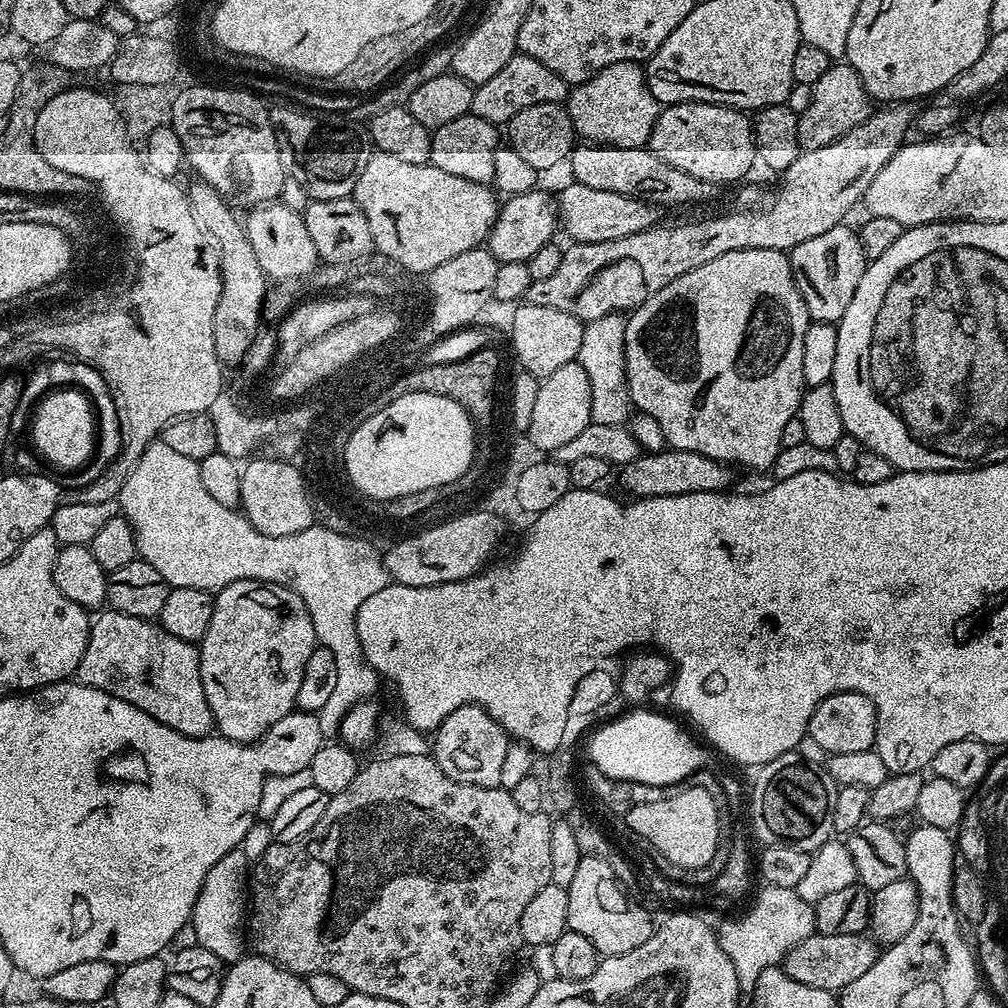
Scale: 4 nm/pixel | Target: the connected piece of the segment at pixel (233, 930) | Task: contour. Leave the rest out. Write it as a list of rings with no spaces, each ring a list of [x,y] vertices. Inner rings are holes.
[[[244,850],[226,854],[206,874],[198,902],[194,902],[191,924],[198,934],[199,947],[210,950],[225,965],[237,964],[246,954],[246,913],[250,908],[250,860]]]

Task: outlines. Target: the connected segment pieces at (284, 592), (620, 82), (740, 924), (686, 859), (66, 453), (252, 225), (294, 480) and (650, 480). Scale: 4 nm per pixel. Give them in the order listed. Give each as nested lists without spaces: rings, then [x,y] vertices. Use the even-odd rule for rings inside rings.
[[[239,580],[230,582],[230,586],[219,589],[214,596],[214,614],[210,614],[210,626],[206,626],[206,634],[198,641],[202,690],[206,694],[206,702],[210,706],[215,731],[239,744],[252,744],[255,740],[264,737],[270,730],[270,726],[274,726],[274,722],[286,718],[286,714],[290,714],[297,707],[296,699],[298,690],[302,686],[302,674],[306,674],[306,662],[310,662],[310,654],[317,646],[318,641],[314,634],[314,622],[310,618],[310,610],[306,610],[302,598],[298,594],[294,594],[294,590],[269,580]]]
[[[618,62],[614,66],[606,66],[606,70],[594,74],[586,82],[575,85],[568,93],[566,107],[577,137],[613,148],[643,148],[654,130],[656,119],[660,117],[662,106],[650,94],[645,69],[637,62]]]
[[[764,886],[761,889],[745,916],[736,916],[718,928],[720,945],[726,950],[726,958],[734,962],[734,974],[738,974],[740,991],[744,994],[754,990],[762,970],[777,967],[790,949],[816,932],[814,907],[802,902],[795,888]]]
[[[681,787],[670,798],[661,798],[659,802],[645,802],[642,806],[634,806],[623,816],[623,823],[628,823],[628,828],[640,840],[645,840],[651,851],[662,854],[662,858],[674,862],[677,866],[686,866],[686,870],[694,870],[706,866],[710,858],[714,858],[714,850],[718,850],[720,835],[718,834],[718,810],[716,798],[711,791],[704,788]]]
[[[60,386],[39,397],[30,416],[35,451],[60,468],[80,468],[97,451],[98,416],[91,399],[79,387]]]
[[[273,202],[261,204],[247,213],[246,235],[250,246],[254,246],[254,255],[262,265],[264,275],[275,276],[308,276],[317,271],[321,263],[318,250],[314,250],[314,242],[306,231],[306,222],[301,213],[290,210],[290,206]]]
[[[249,459],[240,470],[240,508],[246,519],[262,534],[270,534],[274,538],[312,528],[313,499],[305,473],[300,473],[284,460],[256,459]]]
[[[661,450],[651,454],[641,454],[634,462],[619,469],[620,484],[632,498],[645,496],[681,496],[695,492],[723,492],[731,489],[733,469],[704,454],[694,454],[686,450]]]

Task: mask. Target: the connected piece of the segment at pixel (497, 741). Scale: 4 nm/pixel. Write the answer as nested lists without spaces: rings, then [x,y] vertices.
[[[463,704],[436,729],[430,744],[430,755],[438,762],[446,778],[454,778],[454,782],[466,782],[470,786],[495,788],[501,777],[502,762],[505,761],[509,743],[510,737],[504,727],[490,718],[485,708],[477,704]]]

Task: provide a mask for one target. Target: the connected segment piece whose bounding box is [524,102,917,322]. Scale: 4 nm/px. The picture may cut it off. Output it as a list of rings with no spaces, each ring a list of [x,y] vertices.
[[[896,102],[891,106],[884,106],[881,110],[873,111],[866,122],[862,122],[858,126],[854,126],[854,130],[850,130],[846,134],[842,134],[842,138],[838,138],[834,142],[830,142],[826,146],[818,146],[801,151],[800,157],[794,162],[790,162],[790,166],[779,177],[780,185],[776,188],[776,193],[768,200],[765,208],[753,207],[751,210],[740,210],[744,212],[728,212],[725,216],[712,216],[709,220],[692,220],[689,224],[676,224],[673,228],[664,228],[665,226],[657,226],[639,232],[638,234],[630,234],[630,238],[618,238],[614,242],[590,242],[589,244],[573,243],[571,246],[564,248],[564,257],[558,265],[558,270],[554,270],[554,274],[550,274],[550,278],[542,278],[541,280],[533,280],[530,290],[526,290],[524,300],[534,306],[550,306],[554,310],[562,310],[562,314],[570,314],[574,318],[578,318],[582,322],[592,321],[594,319],[602,319],[604,315],[612,313],[627,313],[634,310],[642,302],[646,302],[646,298],[650,298],[654,294],[658,294],[658,290],[662,290],[662,286],[670,286],[670,282],[674,282],[674,278],[682,278],[682,274],[690,274],[690,270],[698,270],[698,266],[703,266],[706,262],[711,262],[713,258],[719,258],[721,254],[730,254],[730,250],[746,250],[747,248],[757,248],[758,250],[778,250],[779,252],[788,252],[794,246],[798,246],[798,242],[806,242],[810,238],[818,238],[818,234],[826,234],[826,230],[834,230],[834,226],[845,223],[849,218],[848,211],[855,204],[859,205],[864,199],[864,192],[870,186],[870,182],[874,182],[874,174],[878,174],[878,170],[882,170],[882,166],[886,166],[886,162],[890,162],[890,158],[894,158],[894,154],[909,139],[908,131],[911,133],[914,128],[917,109],[908,102]]]

